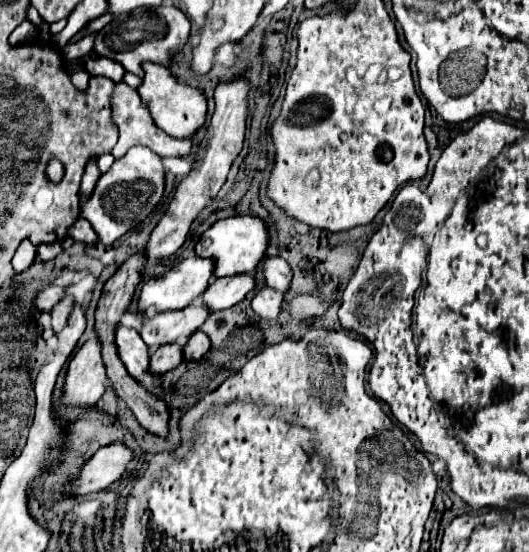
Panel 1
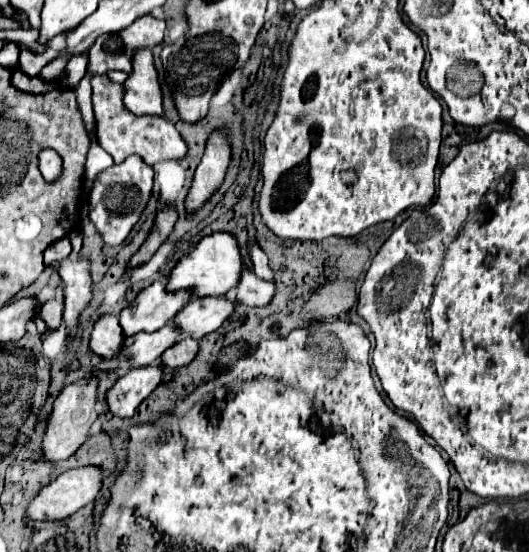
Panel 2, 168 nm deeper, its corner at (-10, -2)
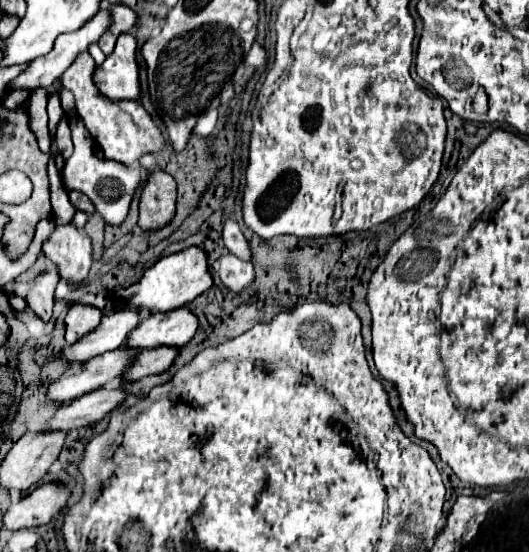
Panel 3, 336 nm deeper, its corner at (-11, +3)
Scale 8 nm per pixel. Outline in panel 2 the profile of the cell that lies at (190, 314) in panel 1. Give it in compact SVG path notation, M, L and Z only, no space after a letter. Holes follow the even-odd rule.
M167 324L157 332L141 332L131 338L123 340L123 354L119 358L101 360L91 368L91 374L99 372L119 372L119 370L133 370L139 366L157 366L161 354L175 342L175 336L181 336L177 326Z

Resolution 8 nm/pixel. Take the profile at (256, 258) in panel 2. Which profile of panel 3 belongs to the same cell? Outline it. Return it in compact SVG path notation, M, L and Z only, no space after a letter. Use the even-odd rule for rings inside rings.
M226 221L226 223L224 223L222 237L224 237L224 243L226 243L226 247L230 249L230 253L234 253L236 257L240 257L240 259L244 259L244 261L252 261L250 245L248 245L246 237L242 235L242 231L240 231L240 227L238 227L236 221Z

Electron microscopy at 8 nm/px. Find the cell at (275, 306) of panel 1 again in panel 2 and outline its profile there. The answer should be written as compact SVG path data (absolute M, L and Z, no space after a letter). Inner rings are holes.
M245 270L241 274L241 280L237 284L237 300L239 300L239 304L263 308L263 306L269 304L273 294L275 294L273 282L257 278L253 274L253 270Z

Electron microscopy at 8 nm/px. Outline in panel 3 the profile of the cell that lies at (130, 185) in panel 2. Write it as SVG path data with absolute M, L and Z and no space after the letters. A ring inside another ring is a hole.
M72 117L70 123L72 123L74 153L72 153L70 159L66 159L66 165L62 169L64 187L66 189L78 189L78 191L86 193L90 197L90 201L94 203L96 211L102 215L102 219L108 225L114 225L114 227L122 225L126 215L128 215L132 197L142 183L142 169L140 167L132 169L132 167L126 167L124 163L118 163L114 159L98 157L92 149L92 137L90 137L84 121L80 117Z

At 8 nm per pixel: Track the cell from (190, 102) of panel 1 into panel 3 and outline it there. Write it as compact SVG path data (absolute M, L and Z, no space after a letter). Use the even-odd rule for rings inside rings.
M122 33L116 41L114 53L96 69L94 81L108 99L140 99L140 65L136 61L136 51L136 37Z

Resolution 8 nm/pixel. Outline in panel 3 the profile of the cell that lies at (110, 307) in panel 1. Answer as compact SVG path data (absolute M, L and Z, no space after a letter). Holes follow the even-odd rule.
M160 169L152 171L140 195L140 229L158 231L166 227L176 215L176 195L176 181Z

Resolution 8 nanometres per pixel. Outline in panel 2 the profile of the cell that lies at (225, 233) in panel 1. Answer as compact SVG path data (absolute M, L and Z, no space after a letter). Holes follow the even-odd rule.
M215 232L211 236L205 236L189 254L185 254L173 266L173 270L167 276L167 292L187 290L195 298L223 296L237 286L241 278L241 270L243 270L243 262L237 248L237 240L227 232Z

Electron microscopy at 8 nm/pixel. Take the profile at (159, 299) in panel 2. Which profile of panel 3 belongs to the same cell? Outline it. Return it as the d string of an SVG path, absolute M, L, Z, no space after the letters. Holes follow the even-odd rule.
M124 307L110 315L104 315L96 333L88 333L88 337L84 337L84 341L80 341L80 345L72 345L72 347L66 345L62 351L62 357L66 361L84 363L100 353L112 351L128 339L128 333L132 333L132 329L136 329L136 325L146 315L150 315L150 313L134 309L134 307Z

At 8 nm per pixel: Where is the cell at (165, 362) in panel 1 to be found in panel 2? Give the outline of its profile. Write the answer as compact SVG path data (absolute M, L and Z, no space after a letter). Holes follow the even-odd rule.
M145 366L127 372L107 392L107 406L113 416L131 418L137 406L159 386L161 366Z

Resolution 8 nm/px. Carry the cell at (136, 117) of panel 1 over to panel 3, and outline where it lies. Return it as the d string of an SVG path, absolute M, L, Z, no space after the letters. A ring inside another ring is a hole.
M84 51L62 73L60 81L64 89L70 89L74 93L78 115L84 119L92 139L102 149L104 157L116 159L124 165L134 165L138 163L142 155L162 151L166 147L166 139L162 137L160 127L152 121L152 115L142 107L142 103L140 101L110 101L98 91L98 85L94 83L94 73L96 73L96 63L90 57L90 53Z

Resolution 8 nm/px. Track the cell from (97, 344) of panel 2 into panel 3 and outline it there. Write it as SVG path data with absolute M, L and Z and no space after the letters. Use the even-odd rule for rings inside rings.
M74 305L66 315L66 341L68 345L78 343L84 335L92 333L100 325L102 311L92 305Z

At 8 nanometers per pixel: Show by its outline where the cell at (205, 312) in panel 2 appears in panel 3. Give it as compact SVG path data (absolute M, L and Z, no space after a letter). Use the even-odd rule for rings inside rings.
M172 309L172 313L154 313L144 319L126 339L134 349L154 349L158 345L186 345L198 331L198 317L188 309Z

